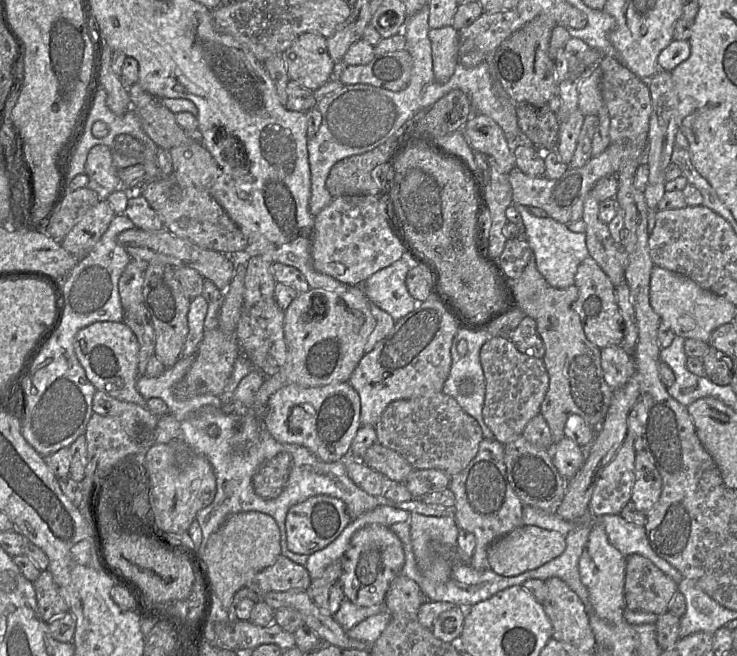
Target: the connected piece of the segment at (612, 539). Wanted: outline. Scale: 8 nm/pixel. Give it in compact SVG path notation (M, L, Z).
M605 515L599 517L610 544L615 547L623 557L638 554L649 559L664 574L670 577L677 585L683 576L667 561L659 557L652 549L645 527L626 521L619 515Z

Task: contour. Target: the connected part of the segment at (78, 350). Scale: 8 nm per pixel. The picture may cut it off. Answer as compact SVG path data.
M95 322L82 328L75 336L74 351L88 380L96 390L117 400L148 408L147 400L136 388L139 343L135 334L124 322Z

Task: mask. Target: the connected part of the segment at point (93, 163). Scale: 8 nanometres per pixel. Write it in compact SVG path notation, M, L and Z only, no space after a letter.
M96 145L90 149L84 174L89 178L88 187L97 193L99 200L107 200L111 193L125 189L118 173L112 151L107 146Z

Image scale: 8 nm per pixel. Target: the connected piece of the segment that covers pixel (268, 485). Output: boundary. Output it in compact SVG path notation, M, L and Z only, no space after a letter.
M283 452L267 462L253 477L255 492L263 498L275 498L287 480L291 464L289 454Z

